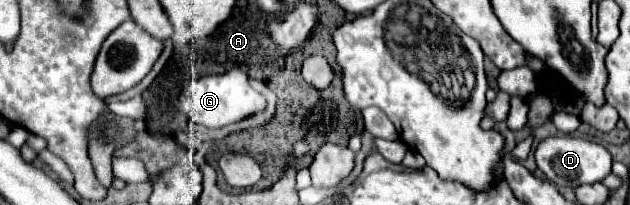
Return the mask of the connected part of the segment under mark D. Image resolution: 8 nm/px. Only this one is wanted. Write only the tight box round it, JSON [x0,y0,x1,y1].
[534,136,612,188]

